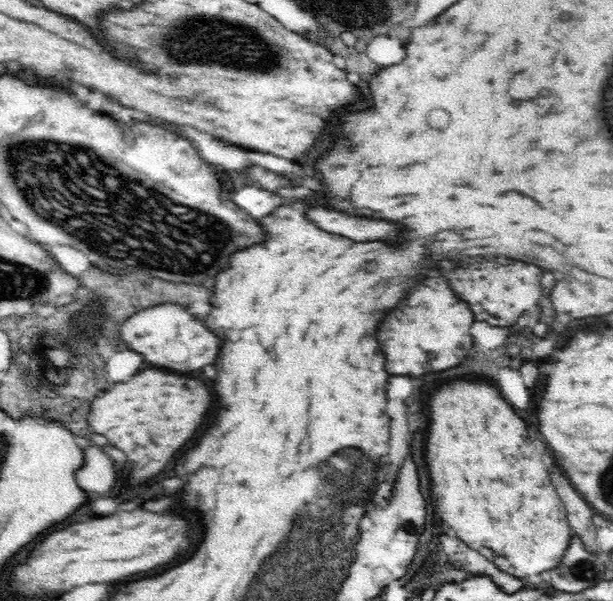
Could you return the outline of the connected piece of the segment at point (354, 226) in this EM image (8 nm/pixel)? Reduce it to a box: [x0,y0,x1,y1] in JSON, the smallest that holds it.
[312,208,392,240]

